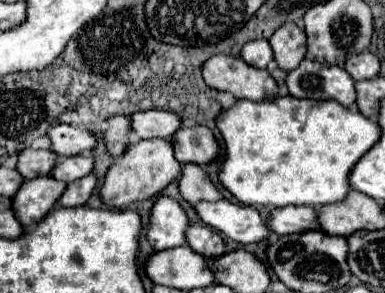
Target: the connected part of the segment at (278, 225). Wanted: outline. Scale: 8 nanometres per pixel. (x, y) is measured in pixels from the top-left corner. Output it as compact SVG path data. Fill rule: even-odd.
M305 206L277 208L271 212L269 228L279 236L317 230L319 228L317 212L315 212L315 208L305 208Z

